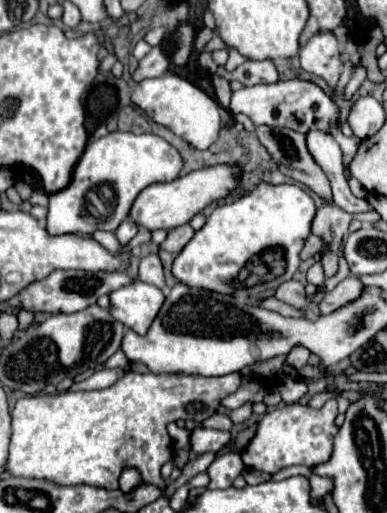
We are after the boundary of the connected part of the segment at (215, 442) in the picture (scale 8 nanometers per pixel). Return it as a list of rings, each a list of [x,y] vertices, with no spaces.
[[[196,427],[192,431],[192,451],[202,455],[202,453],[218,453],[226,443],[230,441],[228,431],[216,431],[216,429],[206,429],[206,427]]]

